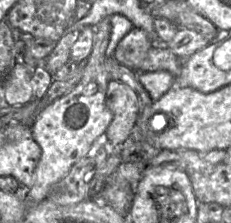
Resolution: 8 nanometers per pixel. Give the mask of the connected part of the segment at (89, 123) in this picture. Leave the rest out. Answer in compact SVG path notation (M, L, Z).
M109 17L92 28L93 47L91 54L84 61L80 82L70 92L48 105L31 125L32 136L41 147L41 156L34 171L33 185L30 188L22 188L27 205L35 205L46 198L50 187L64 178L71 167L89 152L94 143L99 143L105 138L105 132L113 118L106 97L109 74L106 70L105 51L111 32Z

